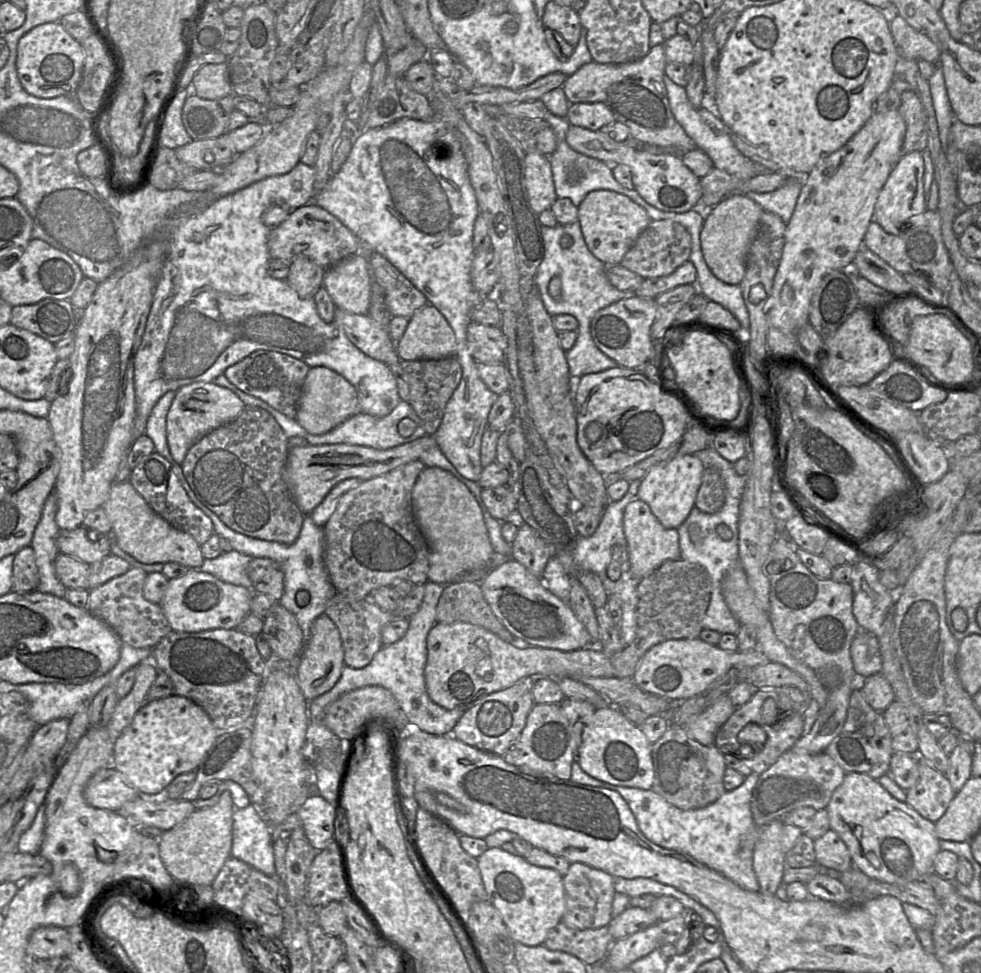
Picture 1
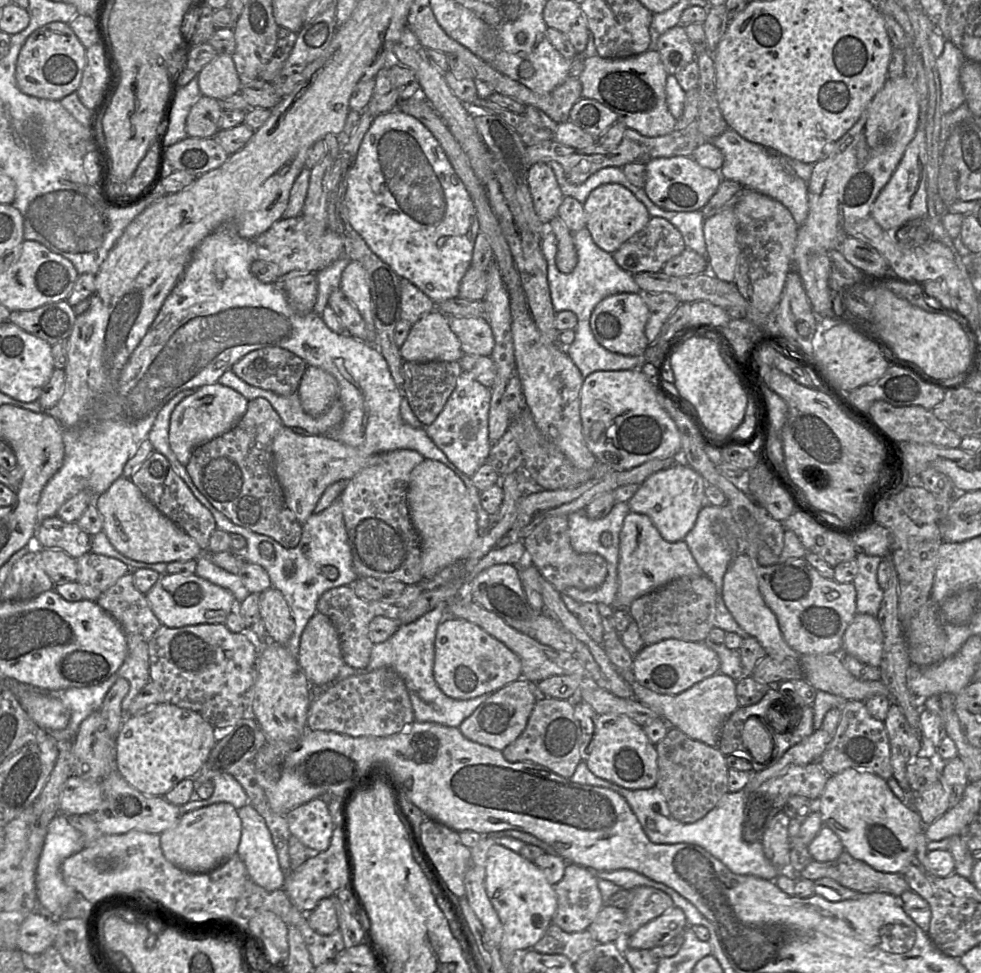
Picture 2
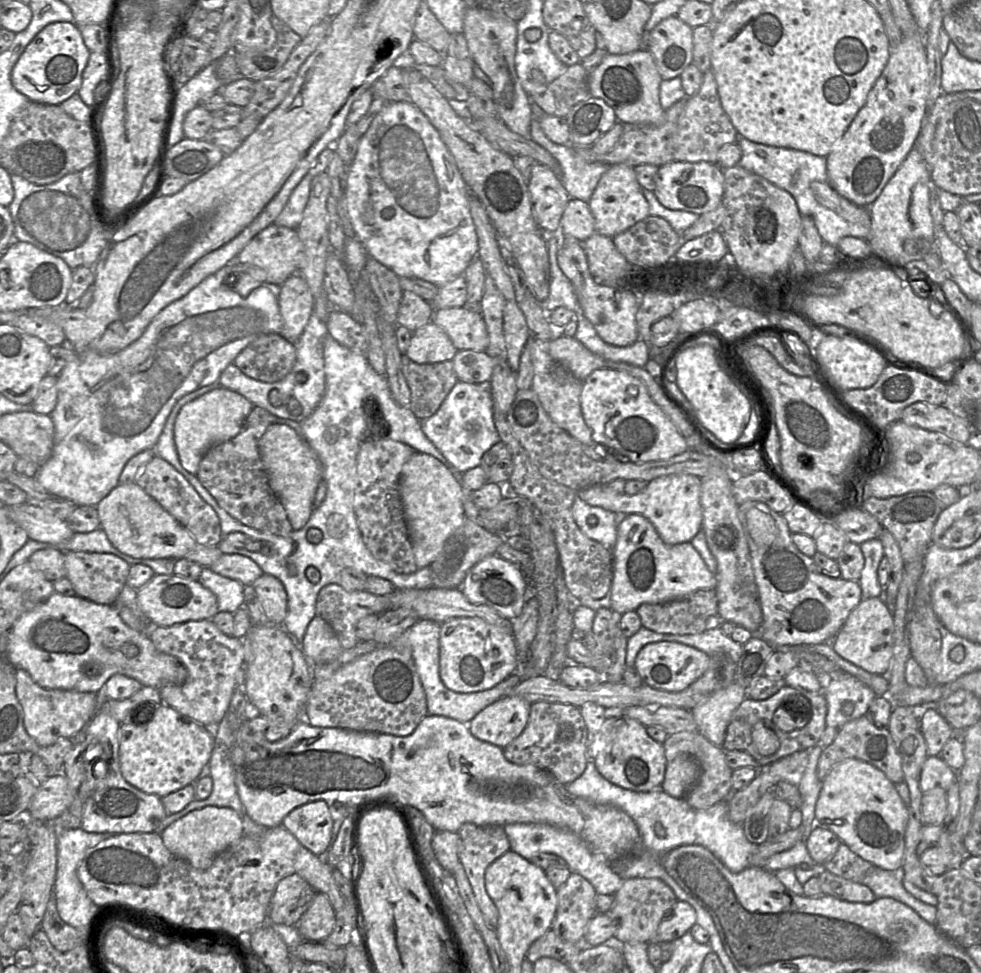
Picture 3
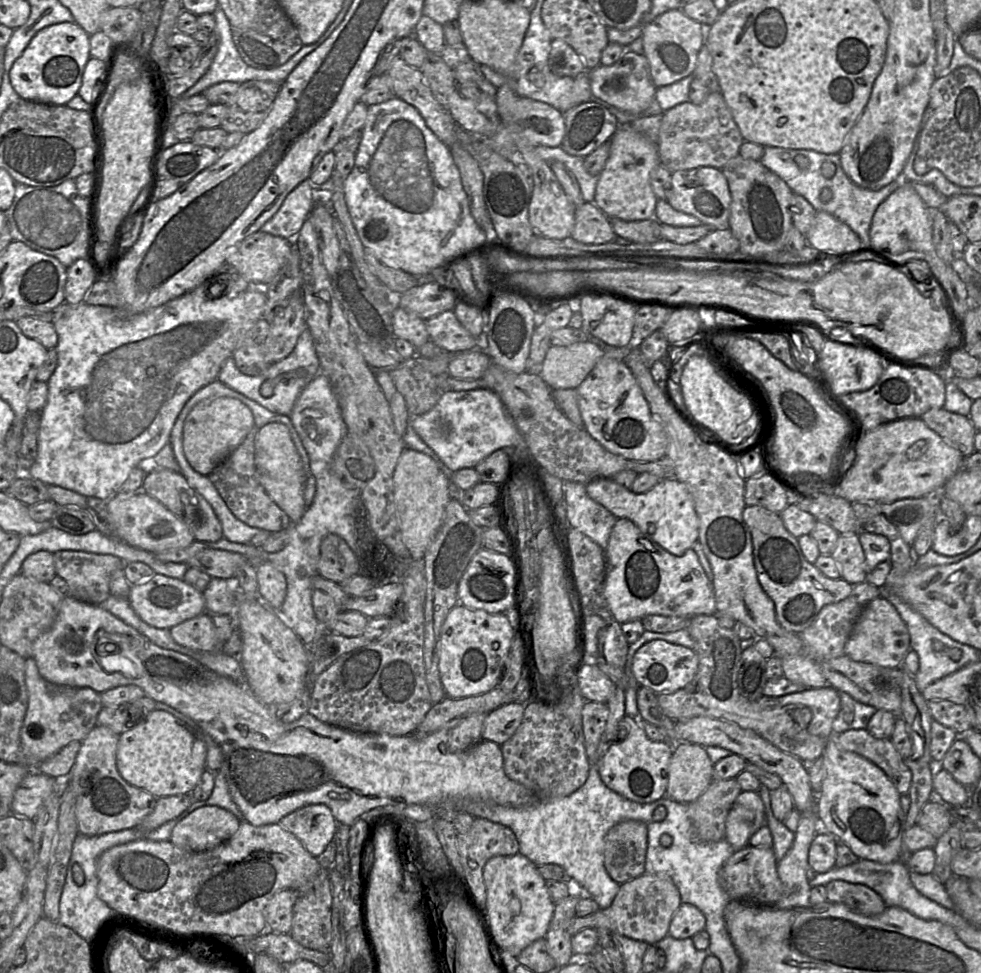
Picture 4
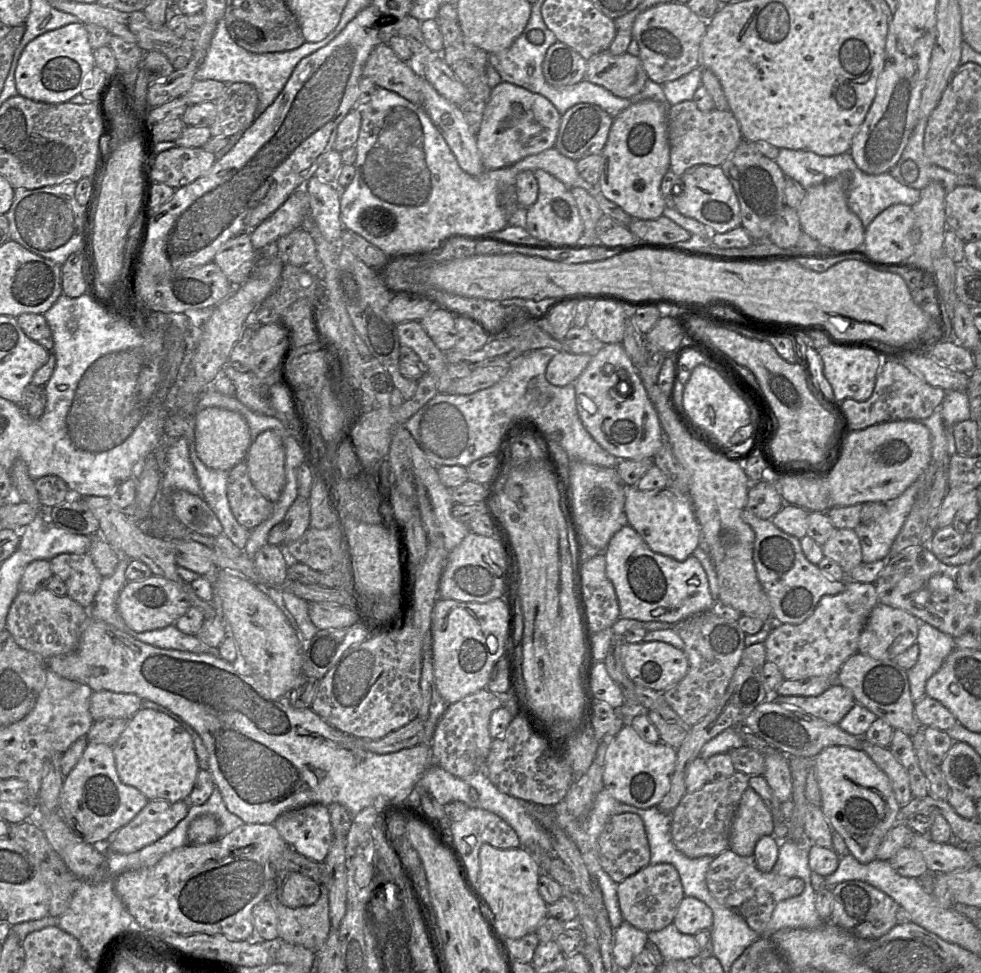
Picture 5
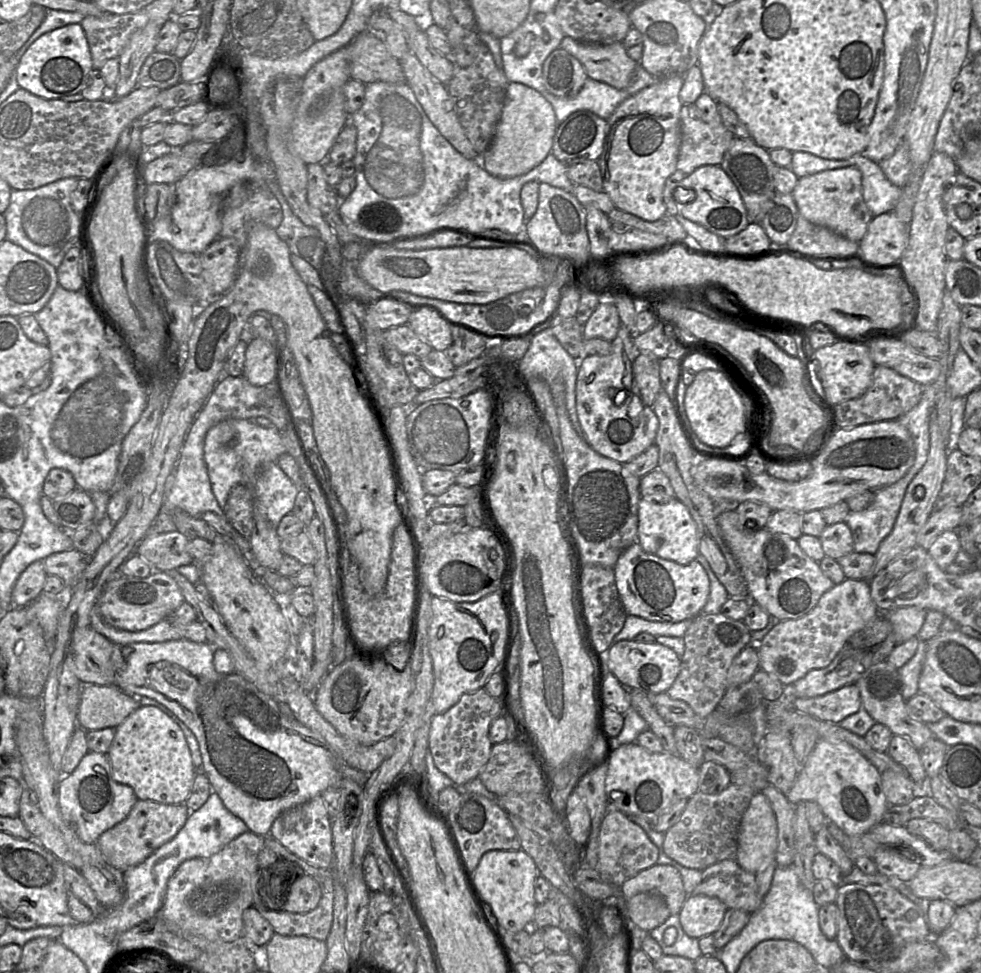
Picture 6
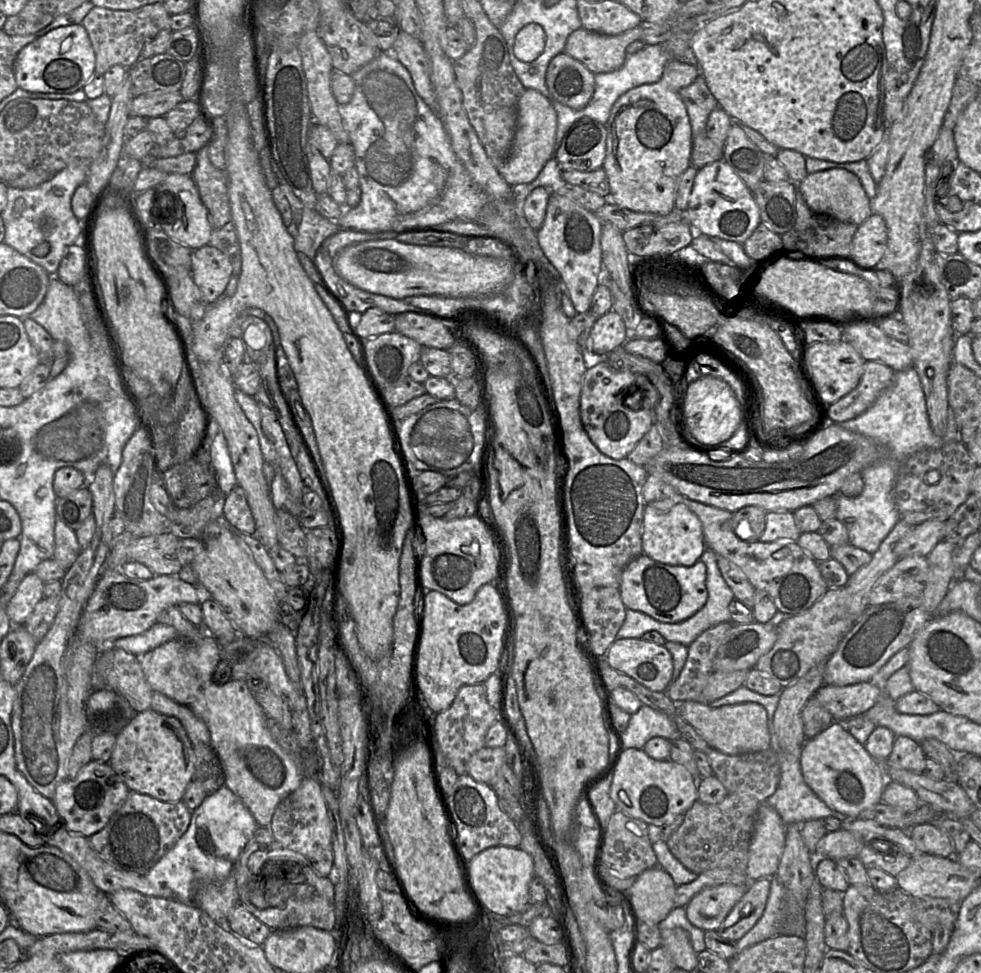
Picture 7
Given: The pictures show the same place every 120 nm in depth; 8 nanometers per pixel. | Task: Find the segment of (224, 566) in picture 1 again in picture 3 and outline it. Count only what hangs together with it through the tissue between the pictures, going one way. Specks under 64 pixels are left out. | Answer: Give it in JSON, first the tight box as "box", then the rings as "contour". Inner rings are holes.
{"box":[198,567,244,613],"contour":[[[203,567],[198,580],[217,599],[219,612],[235,613],[244,603],[244,585]]]}

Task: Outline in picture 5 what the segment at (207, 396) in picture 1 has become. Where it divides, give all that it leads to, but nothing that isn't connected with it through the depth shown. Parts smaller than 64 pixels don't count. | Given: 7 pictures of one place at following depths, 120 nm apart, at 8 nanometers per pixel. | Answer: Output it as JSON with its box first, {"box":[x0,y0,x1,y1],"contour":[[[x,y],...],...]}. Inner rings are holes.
{"box":[193,407,252,471],"contour":[[[206,407],[193,415],[193,428],[197,456],[207,467],[230,471],[246,458],[252,441],[248,424],[240,413],[219,407]]]}

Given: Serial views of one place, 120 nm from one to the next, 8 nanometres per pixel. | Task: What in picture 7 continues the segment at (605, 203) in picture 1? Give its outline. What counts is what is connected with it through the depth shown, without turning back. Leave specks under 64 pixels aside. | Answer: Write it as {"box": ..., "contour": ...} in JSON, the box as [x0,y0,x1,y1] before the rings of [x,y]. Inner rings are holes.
{"box":[604,61,698,215],"contour":[[[669,61],[661,80],[635,87],[622,95],[613,105],[605,124],[606,157],[604,169],[610,186],[610,199],[621,208],[633,212],[668,215],[675,207],[677,185],[681,175],[689,168],[692,151],[692,130],[687,110],[679,91],[691,85],[698,76],[698,67],[685,61]]]}

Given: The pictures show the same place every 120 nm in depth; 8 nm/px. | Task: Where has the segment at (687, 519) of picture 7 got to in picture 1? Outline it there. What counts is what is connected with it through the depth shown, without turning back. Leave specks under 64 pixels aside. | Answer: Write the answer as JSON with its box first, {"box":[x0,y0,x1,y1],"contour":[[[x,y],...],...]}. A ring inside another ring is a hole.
{"box":[638,455,704,529],"contour":[[[696,455],[677,457],[666,464],[653,468],[641,480],[638,499],[651,508],[663,527],[678,529],[695,507],[704,470],[704,461]]]}

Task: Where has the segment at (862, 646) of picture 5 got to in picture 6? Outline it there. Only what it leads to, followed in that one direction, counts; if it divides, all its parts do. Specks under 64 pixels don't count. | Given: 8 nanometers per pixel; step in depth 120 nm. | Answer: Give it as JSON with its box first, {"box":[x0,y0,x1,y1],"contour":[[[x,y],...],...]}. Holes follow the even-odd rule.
{"box":[883,606,927,645],"contour":[[[909,606],[897,608],[883,614],[892,625],[897,645],[918,635],[924,624],[927,610],[916,606]]]}

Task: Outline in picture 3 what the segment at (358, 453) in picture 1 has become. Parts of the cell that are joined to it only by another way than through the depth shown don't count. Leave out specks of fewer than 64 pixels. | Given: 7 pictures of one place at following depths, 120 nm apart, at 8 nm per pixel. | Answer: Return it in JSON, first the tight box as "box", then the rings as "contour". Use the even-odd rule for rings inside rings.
{"box":[259,423,323,530],"contour":[[[273,423],[266,429],[259,441],[259,451],[270,488],[283,505],[293,530],[300,530],[313,512],[315,493],[323,480],[317,454],[293,428],[281,423]]]}

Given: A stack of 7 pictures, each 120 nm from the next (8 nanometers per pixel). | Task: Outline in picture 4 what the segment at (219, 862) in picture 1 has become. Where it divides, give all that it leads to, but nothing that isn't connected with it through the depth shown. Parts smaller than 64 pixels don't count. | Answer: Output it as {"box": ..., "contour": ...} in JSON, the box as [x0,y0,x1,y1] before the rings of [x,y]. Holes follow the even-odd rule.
{"box":[169,806,241,852],"contour":[[[203,806],[179,821],[169,841],[182,849],[204,852],[228,840],[241,820],[218,806]]]}

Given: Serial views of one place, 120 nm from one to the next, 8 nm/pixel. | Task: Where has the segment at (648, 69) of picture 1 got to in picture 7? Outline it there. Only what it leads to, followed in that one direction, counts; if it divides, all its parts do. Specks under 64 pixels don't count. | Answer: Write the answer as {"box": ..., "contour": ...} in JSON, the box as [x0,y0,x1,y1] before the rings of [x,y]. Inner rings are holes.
{"box":[564,26,641,74],"contour":[[[641,26],[619,35],[604,35],[581,27],[569,35],[564,52],[583,63],[594,74],[608,73],[623,66],[627,57],[628,45],[641,39]]]}

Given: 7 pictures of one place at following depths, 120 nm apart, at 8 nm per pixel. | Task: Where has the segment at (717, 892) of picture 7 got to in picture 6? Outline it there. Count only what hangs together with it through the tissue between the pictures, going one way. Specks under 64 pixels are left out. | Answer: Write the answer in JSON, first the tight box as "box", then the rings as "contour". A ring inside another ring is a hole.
{"box":[679,895,727,939],"contour":[[[688,895],[679,913],[680,923],[688,936],[700,939],[718,930],[727,909],[716,897]]]}

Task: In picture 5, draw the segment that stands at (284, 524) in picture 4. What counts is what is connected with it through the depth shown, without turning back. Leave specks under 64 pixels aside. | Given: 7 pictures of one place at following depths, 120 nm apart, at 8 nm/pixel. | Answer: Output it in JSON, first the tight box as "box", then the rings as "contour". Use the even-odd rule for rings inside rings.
{"box":[227,459,273,530],"contour":[[[245,459],[229,471],[227,498],[235,519],[249,530],[272,514],[273,502],[266,499],[252,484]]]}

